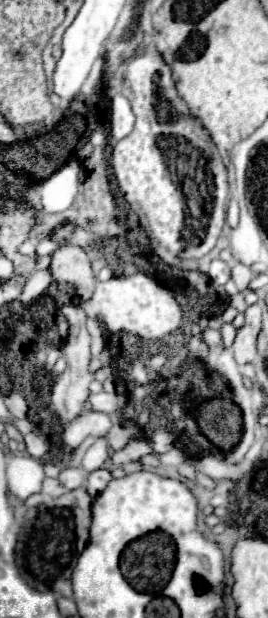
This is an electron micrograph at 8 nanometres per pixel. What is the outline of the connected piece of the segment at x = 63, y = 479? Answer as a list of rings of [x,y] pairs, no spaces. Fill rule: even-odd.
[[[80,466],[66,468],[66,470],[62,470],[62,474],[58,476],[60,484],[62,484],[66,490],[76,490],[76,488],[84,486],[86,478],[88,478],[88,472],[86,472],[84,468],[80,468]]]

